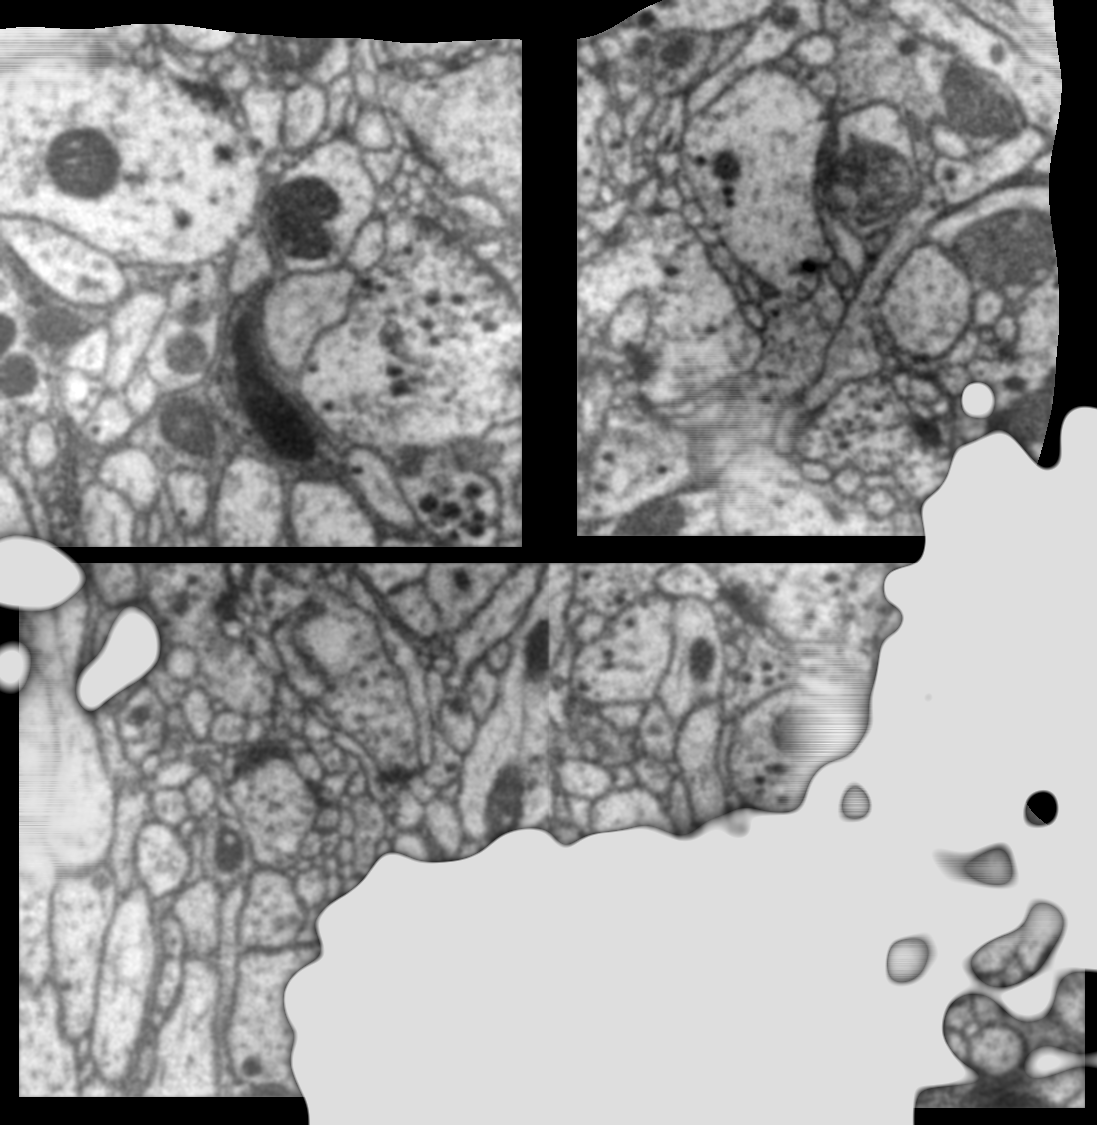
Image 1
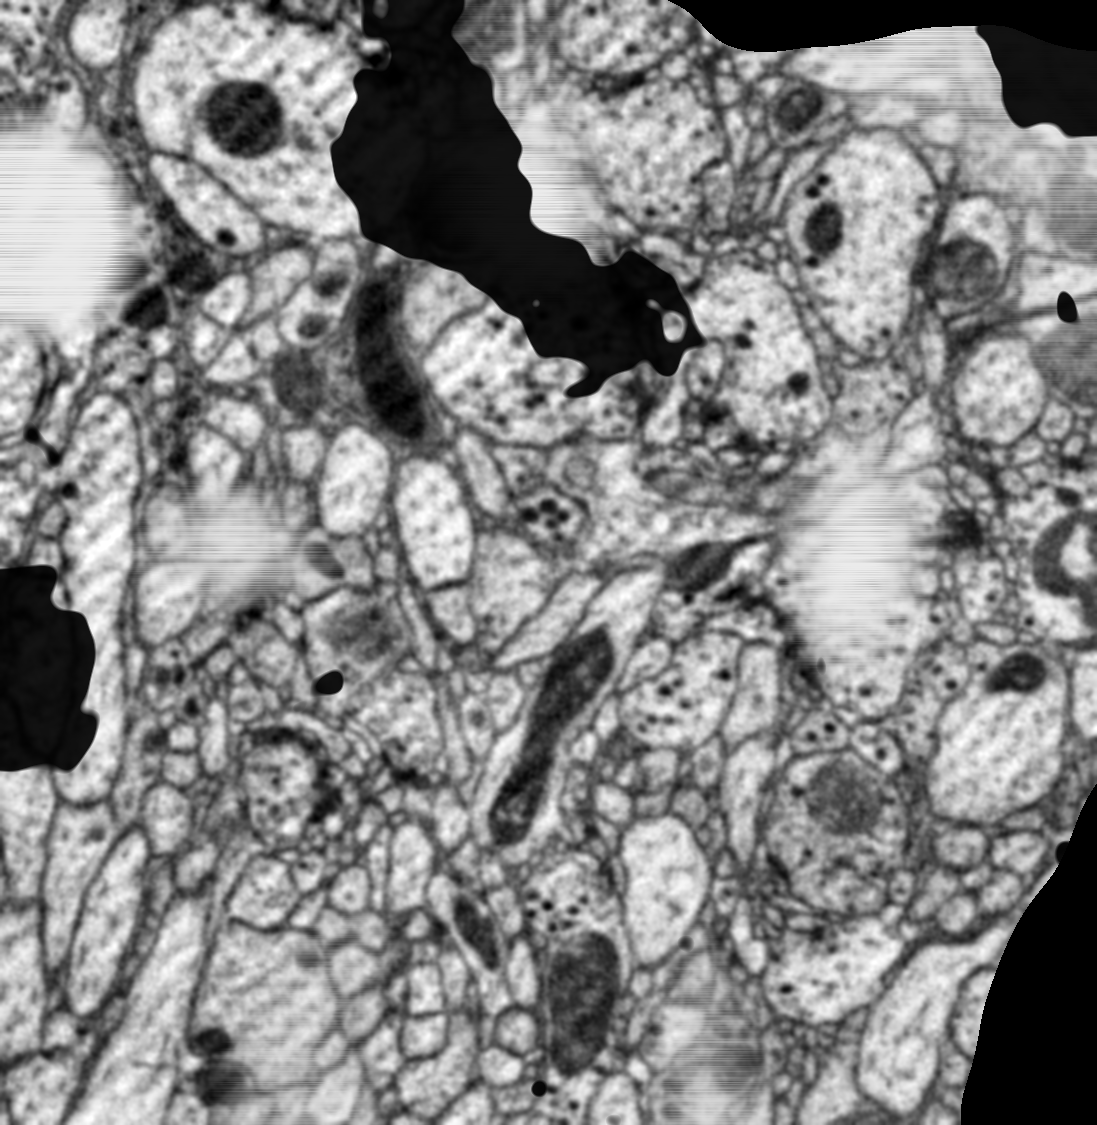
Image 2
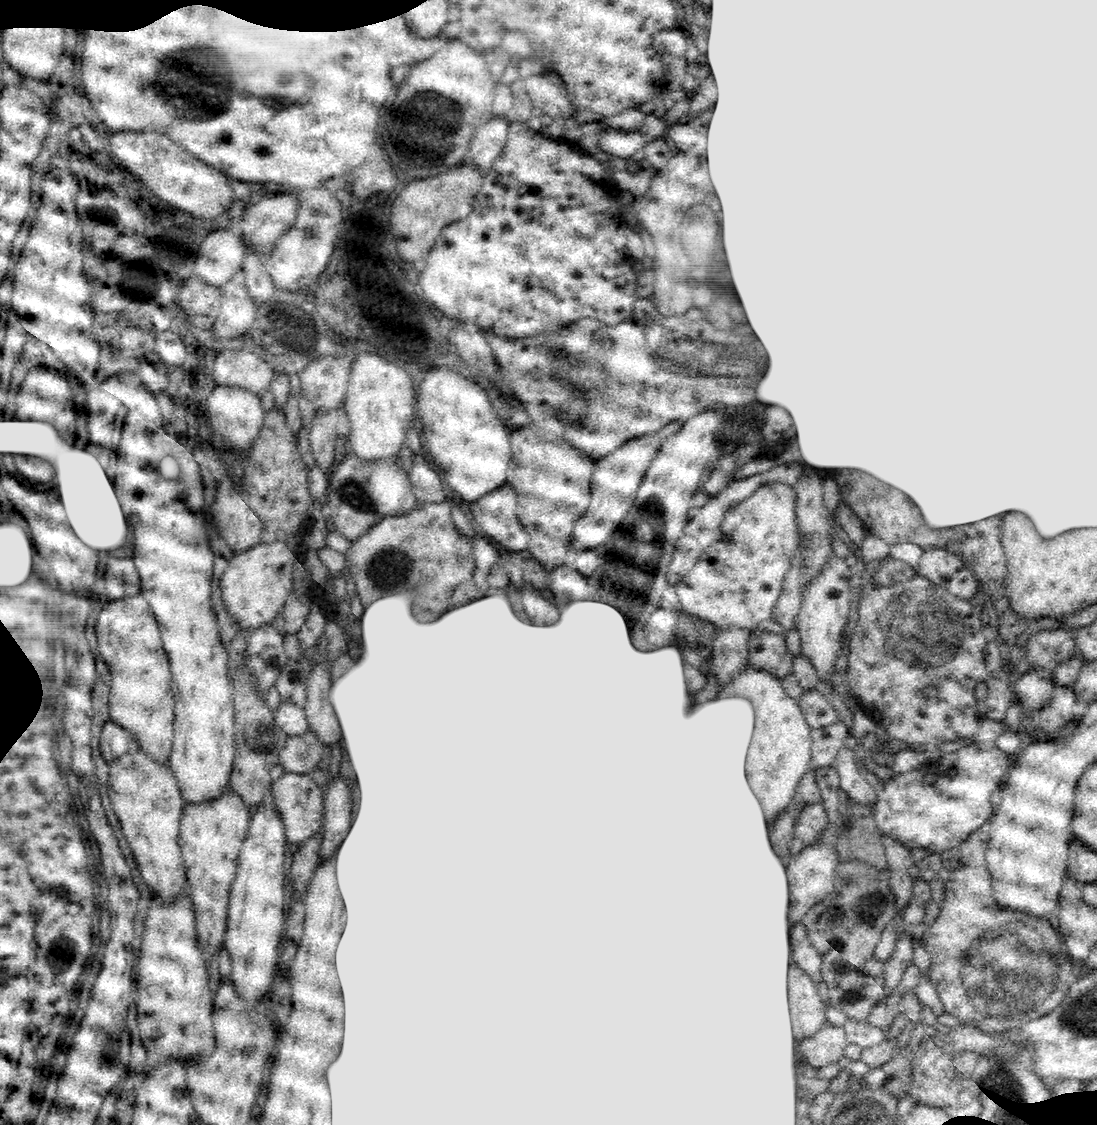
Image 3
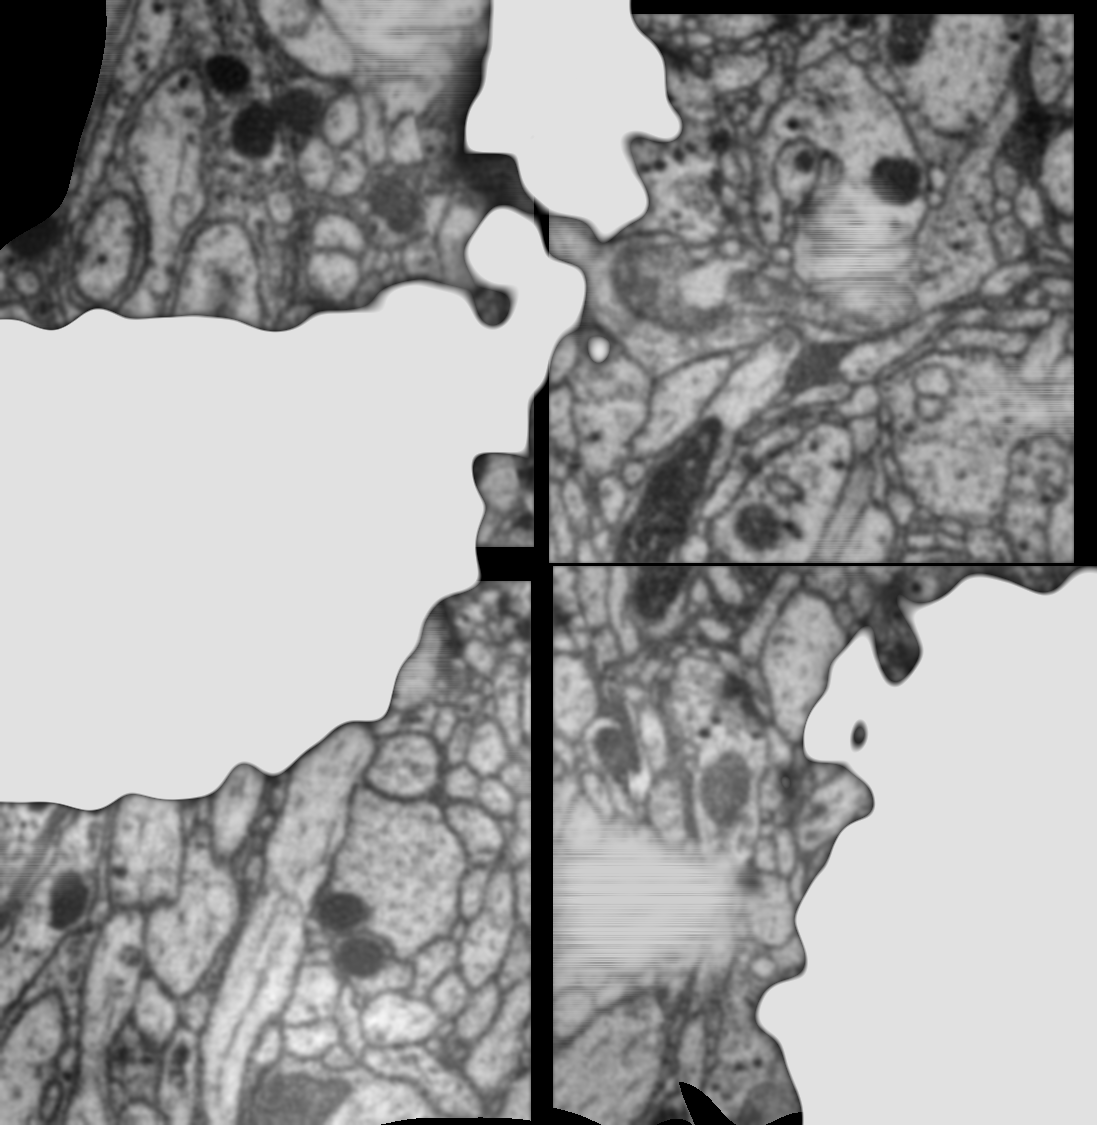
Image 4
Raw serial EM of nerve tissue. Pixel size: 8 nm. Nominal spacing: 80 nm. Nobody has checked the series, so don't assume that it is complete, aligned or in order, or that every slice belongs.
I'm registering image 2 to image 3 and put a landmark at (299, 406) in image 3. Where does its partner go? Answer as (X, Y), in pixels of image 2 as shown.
(281, 453)

